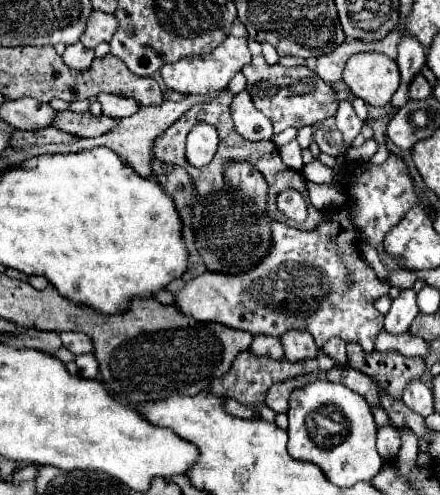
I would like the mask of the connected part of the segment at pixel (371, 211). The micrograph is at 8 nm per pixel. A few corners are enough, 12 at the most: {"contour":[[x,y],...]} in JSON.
{"contour":[[405,162],[341,166],[347,204],[315,230],[269,220],[241,274],[175,296],[199,322],[305,330],[375,352],[383,240],[421,206]]}

